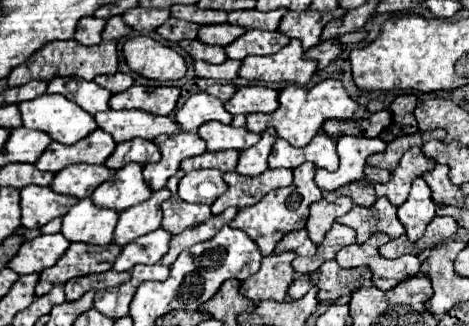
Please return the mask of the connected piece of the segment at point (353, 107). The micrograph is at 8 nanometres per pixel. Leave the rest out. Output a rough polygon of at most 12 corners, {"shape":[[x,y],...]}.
{"shape":[[340,80],[306,88],[288,84],[272,114],[246,116],[246,128],[268,126],[292,146],[306,146],[324,120],[360,120]]}

